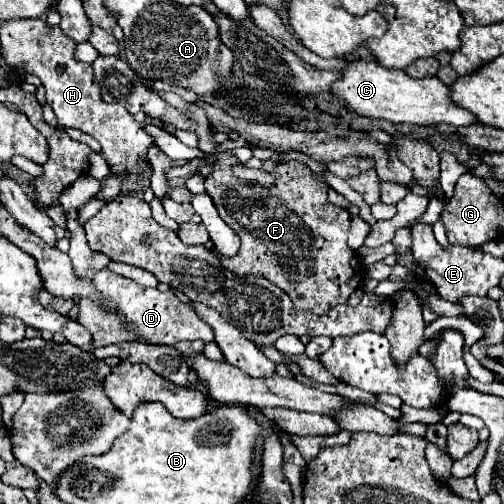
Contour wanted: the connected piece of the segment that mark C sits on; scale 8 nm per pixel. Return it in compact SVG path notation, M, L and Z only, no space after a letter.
M351 60L343 70L343 78L331 86L337 100L345 102L353 112L367 118L383 118L393 124L417 124L435 126L451 124L455 128L471 126L477 118L451 100L451 88L437 76L415 80L403 70L387 70L377 62Z

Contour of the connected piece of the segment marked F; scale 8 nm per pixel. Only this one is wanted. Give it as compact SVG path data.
M157 92L157 94L165 98L169 104L169 110L167 110L169 114L163 116L163 120L171 122L177 130L193 130L199 138L201 152L207 156L215 156L215 162L211 162L213 170L205 178L205 190L213 198L215 208L219 210L219 216L241 236L241 248L237 256L233 258L219 256L223 260L223 266L227 266L231 272L239 276L255 274L255 276L263 276L271 280L273 284L277 284L291 296L295 308L299 310L307 310L313 314L325 314L329 308L337 304L345 304L351 292L355 292L365 280L367 270L357 250L353 250L347 244L347 234L351 228L351 214L327 200L327 188L329 188L327 182L321 180L321 176L317 176L307 164L297 162L297 160L281 162L271 172L253 170L253 168L243 166L231 150L217 152L219 142L213 138L211 124L201 106L187 104L173 92Z

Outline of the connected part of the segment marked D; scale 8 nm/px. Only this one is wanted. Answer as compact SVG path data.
M103 268L101 272L95 274L93 284L97 292L115 304L115 312L109 312L103 308L99 300L81 300L79 302L79 318L77 322L87 328L93 336L91 344L95 348L103 348L109 344L117 342L147 342L147 344L177 344L177 342L193 342L193 340L203 340L213 342L215 334L209 324L205 324L195 310L191 310L187 304L179 302L179 298L173 292L159 292L157 288L143 288L135 284L129 278L123 278L119 274L113 274L111 270Z

